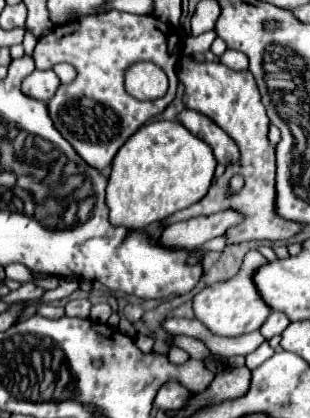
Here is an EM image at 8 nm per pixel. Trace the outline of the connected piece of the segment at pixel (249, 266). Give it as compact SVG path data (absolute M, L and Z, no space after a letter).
M250 251L246 255L240 271L234 277L230 277L228 281L212 283L212 285L204 287L194 297L196 319L202 321L212 333L224 335L224 337L236 337L236 335L244 335L244 333L252 333L252 331L260 329L262 323L268 319L272 309L260 297L252 277L254 277L256 269L260 269L260 265L266 265L266 263L268 263L268 259L260 251Z

